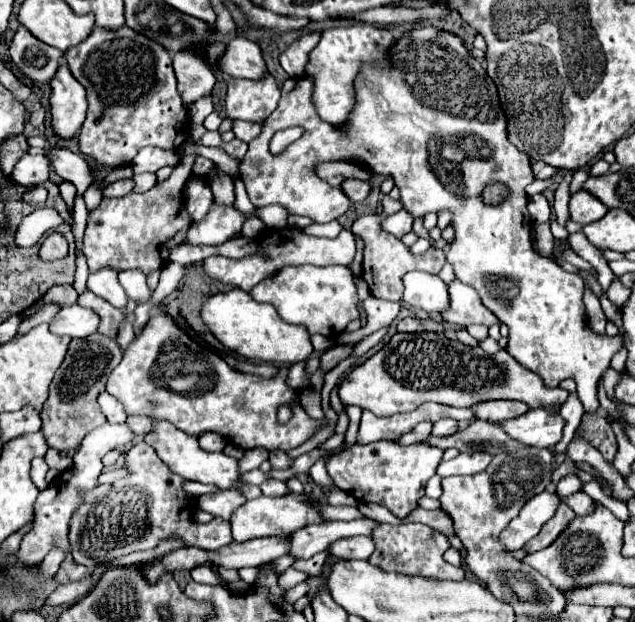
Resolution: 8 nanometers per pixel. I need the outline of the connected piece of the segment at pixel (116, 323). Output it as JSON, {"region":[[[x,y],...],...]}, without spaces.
{"region":[[[86,289],[82,295],[78,295],[78,305],[82,307],[90,307],[100,315],[100,333],[114,337],[118,333],[118,327],[122,325],[122,311],[118,311],[116,307],[112,307],[108,301],[104,301],[102,297],[94,295],[90,289]]]}

